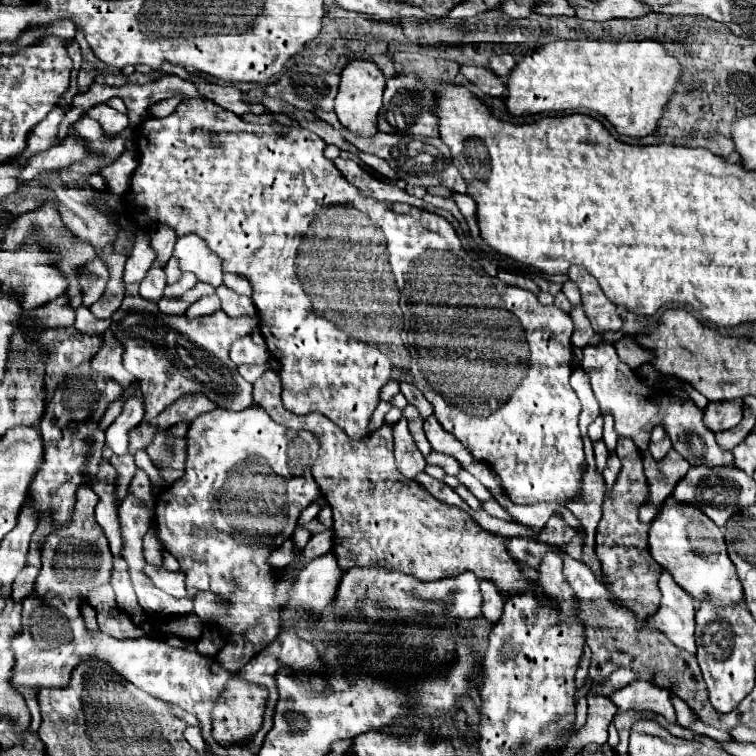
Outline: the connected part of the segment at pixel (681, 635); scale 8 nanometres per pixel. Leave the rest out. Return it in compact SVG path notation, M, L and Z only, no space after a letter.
M667 570L661 572L659 590L663 598L659 610L653 614L655 628L661 628L661 632L665 632L665 636L679 648L687 648L695 654L693 616L697 600L693 600L693 596L689 596L689 592L685 592Z

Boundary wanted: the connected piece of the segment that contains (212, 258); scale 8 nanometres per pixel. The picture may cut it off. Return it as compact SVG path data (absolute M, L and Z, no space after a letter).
M179 236L173 248L173 256L179 260L179 268L183 272L193 272L199 282L207 282L215 288L223 284L221 260L207 248L207 244L199 236Z

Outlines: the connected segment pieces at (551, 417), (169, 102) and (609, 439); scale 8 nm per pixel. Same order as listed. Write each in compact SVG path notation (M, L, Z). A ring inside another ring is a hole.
M529 364L527 376L513 394L509 394L507 402L485 418L469 416L459 404L449 402L431 384L425 386L425 396L435 406L435 416L441 426L459 438L473 458L491 466L511 502L563 504L565 498L577 494L577 482L583 474L581 466L585 464L583 442L577 426L581 404L569 384L571 372L571 364Z
M175 96L175 98L167 98L167 100L161 100L161 102L155 102L151 108L149 108L149 112L151 112L151 116L169 116L169 114L173 114L175 112L175 108L179 106L179 102L181 102L183 98L179 96Z
M605 416L603 442L605 442L605 446L607 446L609 454L615 454L615 446L617 446L617 440L619 440L619 436L617 436L617 432L615 432L615 428L613 428L613 418L611 418L611 416Z

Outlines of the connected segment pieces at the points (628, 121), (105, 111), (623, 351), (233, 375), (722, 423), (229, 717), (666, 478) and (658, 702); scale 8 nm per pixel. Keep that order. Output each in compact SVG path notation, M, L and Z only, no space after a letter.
M557 40L539 46L533 54L527 54L509 74L505 104L509 114L539 114L539 112L561 112L587 108L603 114L621 134L631 138L643 138L657 130L661 114L665 114L671 96L681 78L681 66L675 56L667 52L661 42L597 42L597 40Z
M97 104L97 106L93 106L91 110L87 110L87 116L95 118L95 120L103 126L103 130L105 130L107 136L115 136L117 132L121 132L123 128L129 126L127 116L121 114L121 112L117 112L117 110L113 110L113 108L107 106L107 104Z
M623 336L617 344L617 354L621 356L621 360L625 360L625 364L629 364L633 370L637 370L639 366L643 366L645 362L651 360L651 354L647 350L643 350L639 344L635 344L629 336Z
M137 296L137 304L133 302L129 310L119 308L113 312L109 328L123 344L125 370L145 382L141 384L141 392L147 422L185 394L205 394L229 410L241 410L253 404L251 384L237 372L237 366L229 358L229 348L235 340L257 328L257 318L231 318L223 310L217 310L209 316L187 320L185 316L161 314L157 304L149 304Z
M729 400L729 402L709 402L707 408L703 410L705 416L705 426L713 432L719 430L729 430L733 426L739 424L741 416L743 416L743 408L741 408L743 400Z
M229 688L213 710L213 734L219 744L245 742L261 728L267 690Z
M669 450L663 460L653 460L649 454L643 454L643 460L645 460L649 496L639 508L639 520L643 524L649 524L653 520L653 516L657 516L659 506L673 492L677 480L681 480L681 476L685 476L685 472L691 468L691 464L675 450Z
M635 680L629 686L617 690L611 694L611 700L617 704L619 710L653 710L657 714L663 714L667 722L675 722L677 714L671 702L671 692L659 686L653 686L651 682Z

